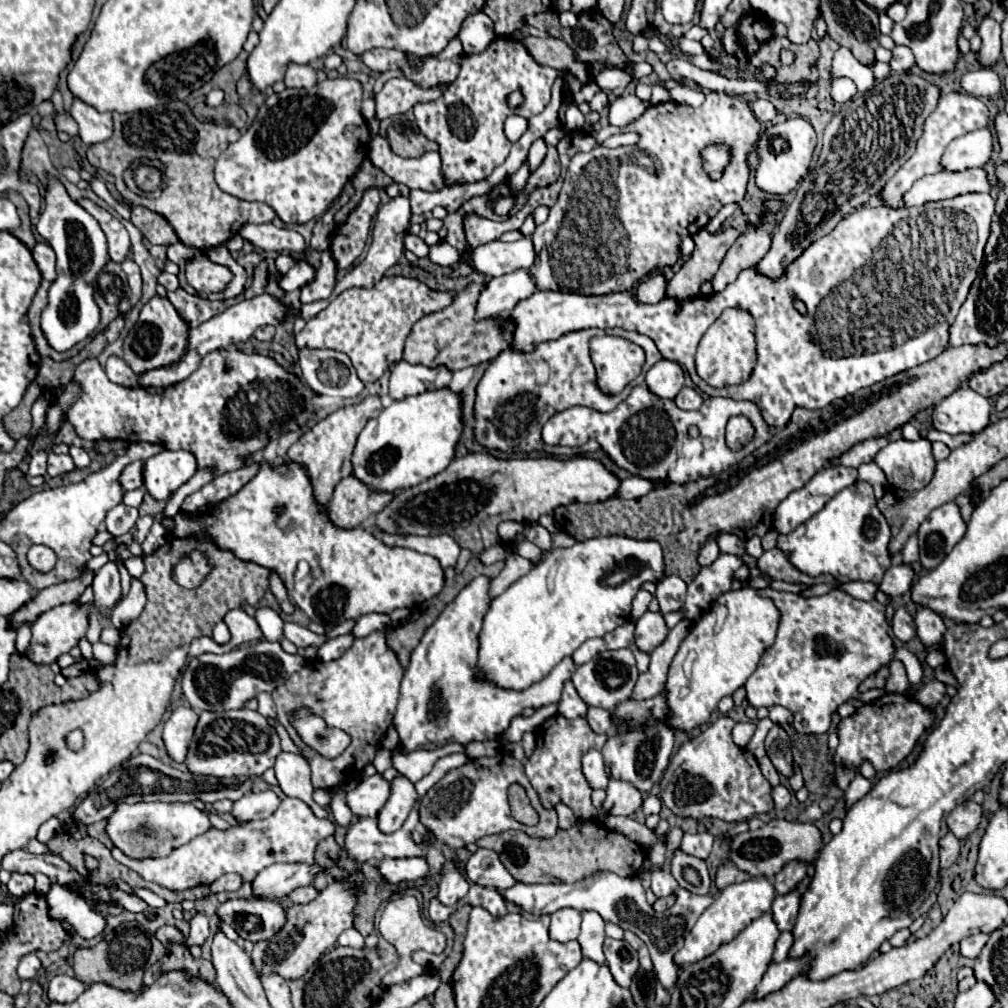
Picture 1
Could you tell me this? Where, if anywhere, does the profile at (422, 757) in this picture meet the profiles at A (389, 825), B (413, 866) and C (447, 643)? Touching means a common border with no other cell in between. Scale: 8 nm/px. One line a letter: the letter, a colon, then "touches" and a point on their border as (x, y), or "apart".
A: touches (408, 779)
B: apart
C: touches (432, 746)

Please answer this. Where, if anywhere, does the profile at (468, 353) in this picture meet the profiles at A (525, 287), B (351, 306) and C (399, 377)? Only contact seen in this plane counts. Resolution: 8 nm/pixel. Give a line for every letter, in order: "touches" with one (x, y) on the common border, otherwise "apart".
A: touches (475, 309)
B: touches (421, 318)
C: touches (428, 366)

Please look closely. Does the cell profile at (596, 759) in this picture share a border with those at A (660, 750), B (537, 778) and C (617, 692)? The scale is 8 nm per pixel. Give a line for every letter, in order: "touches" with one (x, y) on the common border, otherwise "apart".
A: touches (602, 757)
B: touches (583, 771)
C: apart

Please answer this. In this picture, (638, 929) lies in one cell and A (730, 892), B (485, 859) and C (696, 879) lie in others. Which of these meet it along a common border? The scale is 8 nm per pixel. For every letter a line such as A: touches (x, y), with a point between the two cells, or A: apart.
A: touches (688, 934)
B: touches (508, 886)
C: touches (694, 892)

